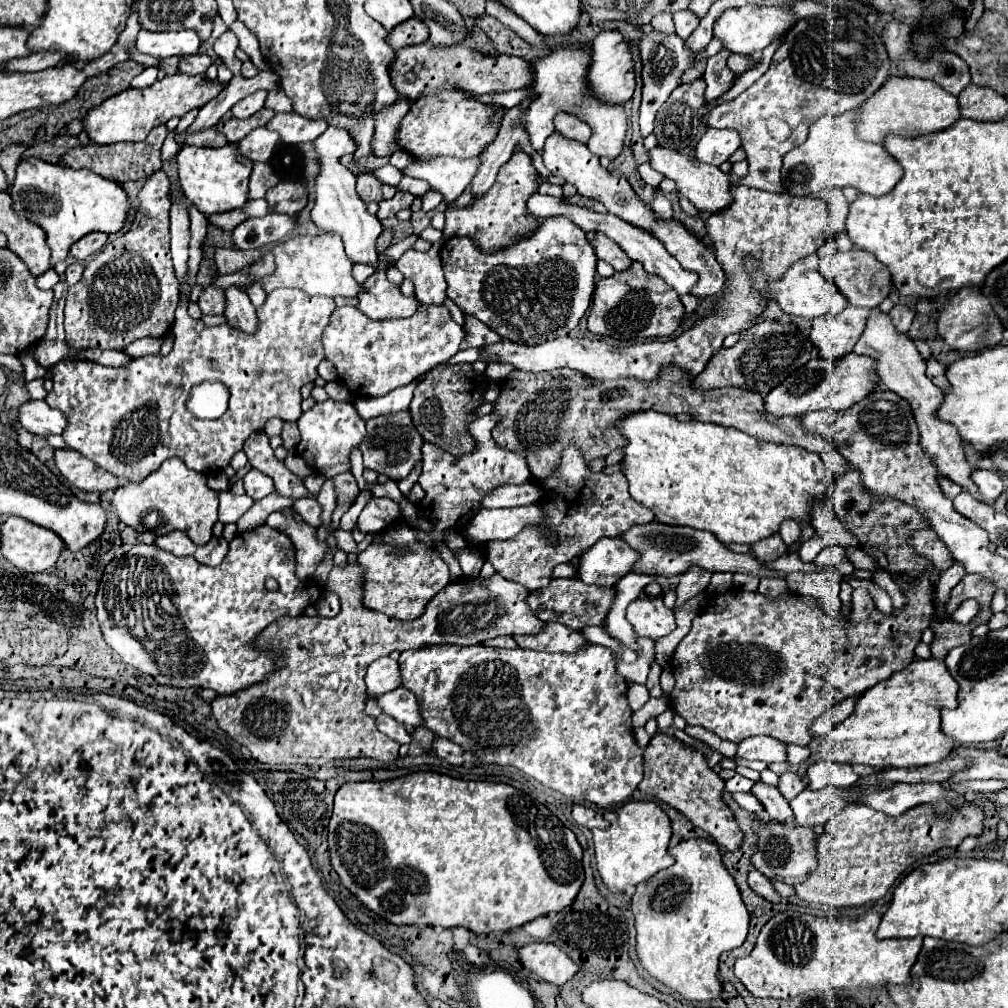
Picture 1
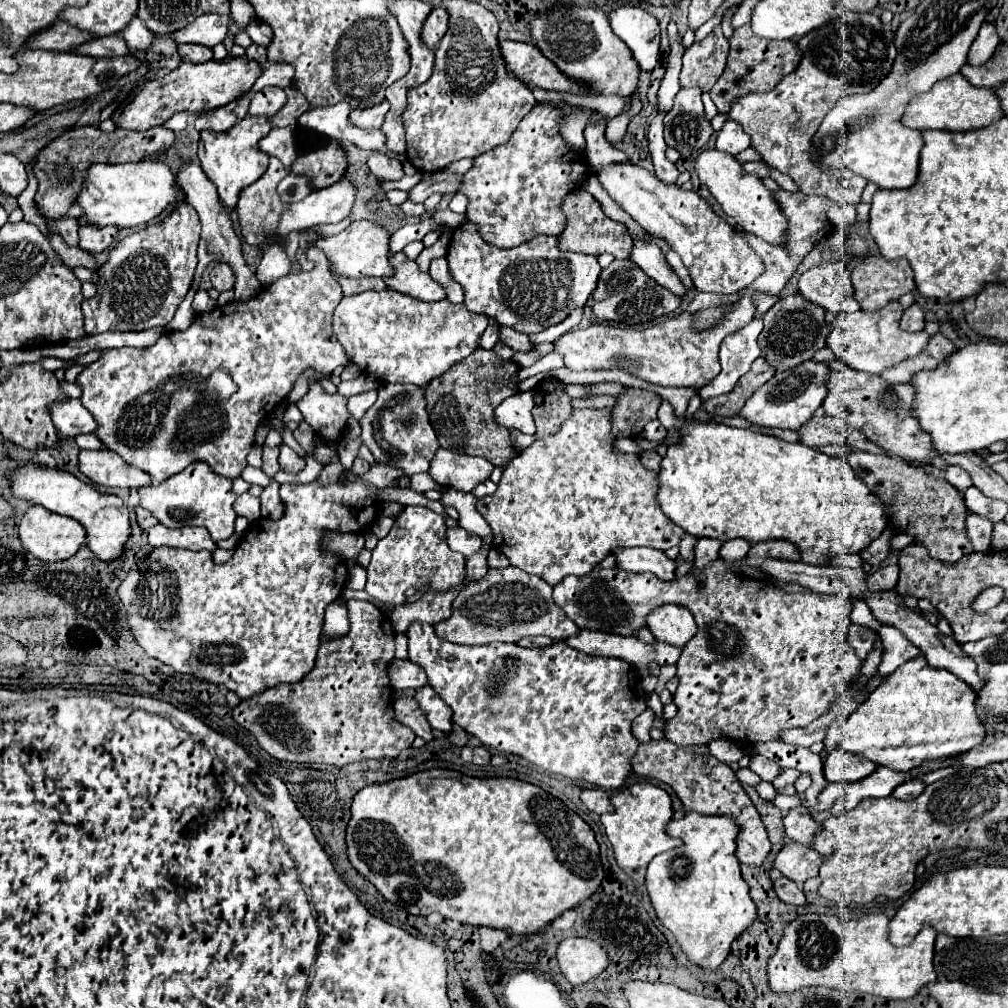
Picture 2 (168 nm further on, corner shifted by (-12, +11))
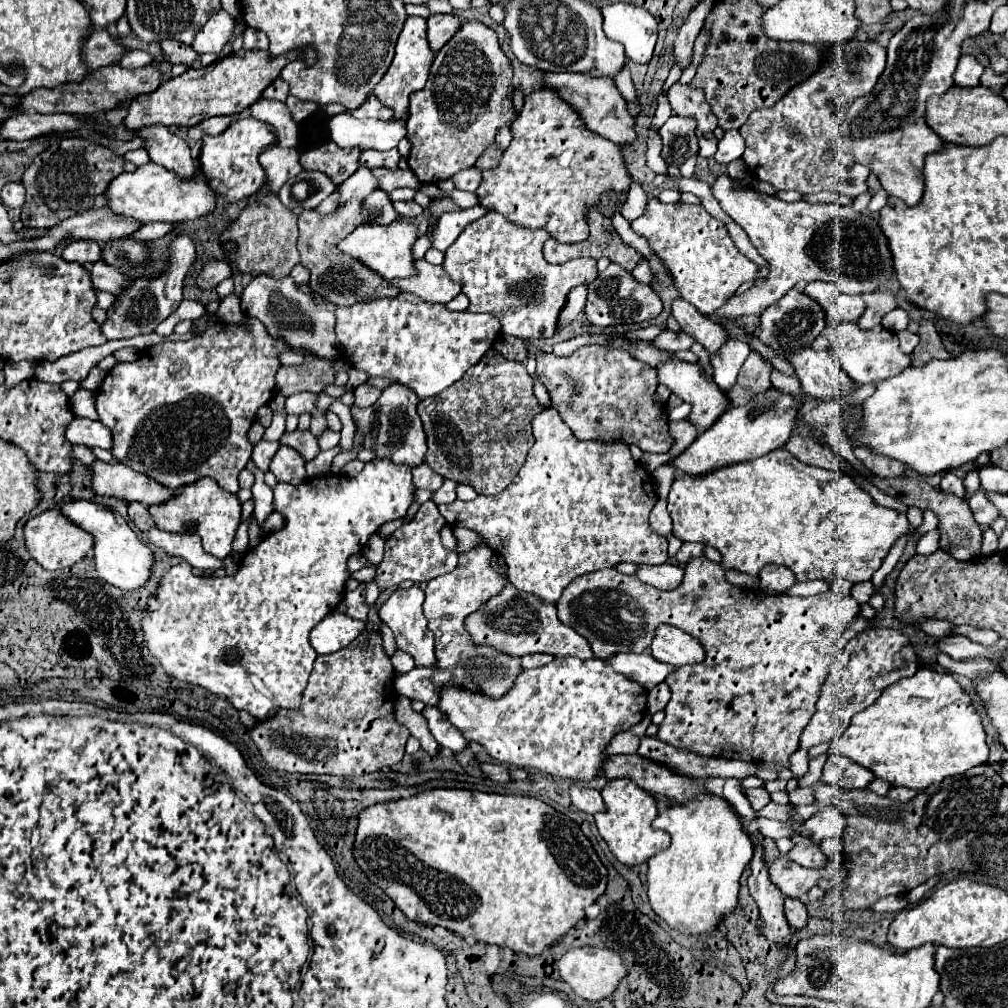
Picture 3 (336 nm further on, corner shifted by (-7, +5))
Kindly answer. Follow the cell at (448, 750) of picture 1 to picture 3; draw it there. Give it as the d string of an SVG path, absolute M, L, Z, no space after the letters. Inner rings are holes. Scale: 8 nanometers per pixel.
M481 763L479 765L481 767L481 771L483 771L483 775L485 777L489 777L491 781L509 781L511 777L509 777L509 769L505 767L505 765L499 765L499 763Z

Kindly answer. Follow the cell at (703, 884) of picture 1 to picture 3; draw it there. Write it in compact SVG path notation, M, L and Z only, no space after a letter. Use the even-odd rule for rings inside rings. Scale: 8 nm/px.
M701 795L687 805L673 805L665 813L659 813L653 821L655 829L663 829L671 835L671 845L667 851L657 853L649 859L647 871L647 895L651 909L671 927L683 935L709 935L717 929L717 925L735 911L737 893L739 893L739 877L747 863L753 857L753 845L749 837L741 829L741 821L737 819L731 805L725 803L717 795Z

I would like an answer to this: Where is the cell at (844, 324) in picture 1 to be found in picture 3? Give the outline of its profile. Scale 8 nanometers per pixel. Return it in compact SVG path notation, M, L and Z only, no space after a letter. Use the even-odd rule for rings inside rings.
M841 323L837 327L835 337L831 339L831 355L839 361L843 371L857 383L871 383L871 381L883 381L905 367L909 367L909 357L899 349L897 335L889 329L883 329L881 325L873 329L861 329L857 323Z

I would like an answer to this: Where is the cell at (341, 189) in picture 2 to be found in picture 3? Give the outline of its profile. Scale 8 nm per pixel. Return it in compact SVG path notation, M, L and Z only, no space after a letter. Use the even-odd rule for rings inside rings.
M359 167L345 183L337 187L337 207L343 207L351 199L365 199L377 187L377 179L371 175L371 171Z

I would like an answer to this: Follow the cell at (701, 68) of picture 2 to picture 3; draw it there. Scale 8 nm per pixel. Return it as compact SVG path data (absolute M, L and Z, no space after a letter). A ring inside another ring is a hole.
M673 83L669 89L669 103L673 107L675 115L683 117L693 117L697 121L697 129L707 133L717 127L717 119L711 113L707 101L705 101L705 91L693 87L691 83Z

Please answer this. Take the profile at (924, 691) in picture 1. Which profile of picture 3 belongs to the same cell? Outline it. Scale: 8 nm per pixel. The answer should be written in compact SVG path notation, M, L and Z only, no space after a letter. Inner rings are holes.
M919 667L913 677L889 685L877 703L853 715L847 731L831 741L829 753L845 755L891 785L919 791L985 763L989 749L981 717L955 677Z

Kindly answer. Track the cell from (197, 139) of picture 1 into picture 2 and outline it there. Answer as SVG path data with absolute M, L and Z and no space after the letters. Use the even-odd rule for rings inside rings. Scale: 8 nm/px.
M220 107L220 109L214 109L212 113L202 113L198 115L196 119L196 131L204 131L204 129L210 129L210 131L228 131L234 123L236 123L236 115L232 111L228 111L226 107Z

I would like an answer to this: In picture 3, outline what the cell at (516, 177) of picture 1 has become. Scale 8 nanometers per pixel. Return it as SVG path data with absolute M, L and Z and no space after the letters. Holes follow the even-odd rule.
M551 89L535 91L525 99L519 117L511 125L511 133L513 133L511 145L501 155L499 165L481 171L483 181L477 189L477 197L483 209L501 213L505 215L509 223L515 223L519 227L547 229L551 237L557 239L559 243L577 243L589 237L589 227L585 223L585 211L601 203L605 207L603 215L611 217L613 209L619 203L623 203L621 195L617 203L609 203L603 199L605 189L615 189L617 193L623 193L629 189L629 171L625 169L619 145L611 143L609 139L593 131L587 133L583 119L563 99L559 99L557 93L553 93Z

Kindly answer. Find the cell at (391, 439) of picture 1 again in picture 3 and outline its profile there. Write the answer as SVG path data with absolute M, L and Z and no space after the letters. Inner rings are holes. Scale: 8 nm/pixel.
M393 383L381 391L381 397L371 407L361 409L353 405L351 415L357 425L357 431L363 435L363 449L373 451L377 459L389 459L395 465L419 467L425 461L427 443L425 443L423 423L417 415L417 403L419 397L411 389Z

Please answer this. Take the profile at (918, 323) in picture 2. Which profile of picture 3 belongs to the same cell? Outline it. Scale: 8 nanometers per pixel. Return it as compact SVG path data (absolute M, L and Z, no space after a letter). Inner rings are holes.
M899 331L897 337L899 337L899 341L901 341L901 351L905 351L907 355L909 355L909 353L917 347L917 343L919 343L919 337L917 337L915 333L909 333L909 331Z

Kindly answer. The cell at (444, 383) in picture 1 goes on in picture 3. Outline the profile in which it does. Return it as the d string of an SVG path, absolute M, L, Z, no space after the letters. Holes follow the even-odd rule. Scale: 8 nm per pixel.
M499 355L494 360L483 357L477 365L465 371L465 375L457 383L453 383L453 387L441 391L441 395L423 399L417 407L419 417L425 425L429 447L425 463L445 479L473 485L473 489L483 495L497 495L515 479L527 457L527 451L533 447L529 423L537 415L537 411L543 409L533 395L533 379L529 377L525 365L507 361Z

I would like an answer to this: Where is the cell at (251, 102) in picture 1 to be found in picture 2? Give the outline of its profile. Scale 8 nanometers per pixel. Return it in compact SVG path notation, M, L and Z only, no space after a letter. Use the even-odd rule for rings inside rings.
M266 87L258 93L254 93L250 101L250 115L264 115L264 117L274 117L278 109L286 103L286 93L280 87Z

